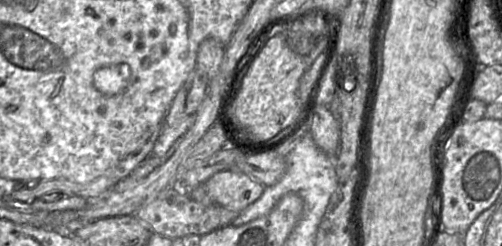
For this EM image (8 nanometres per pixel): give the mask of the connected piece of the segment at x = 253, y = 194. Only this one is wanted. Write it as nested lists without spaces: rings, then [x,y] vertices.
[[[231,170],[215,173],[204,184],[214,204],[238,213],[259,199],[265,189],[248,175]]]

